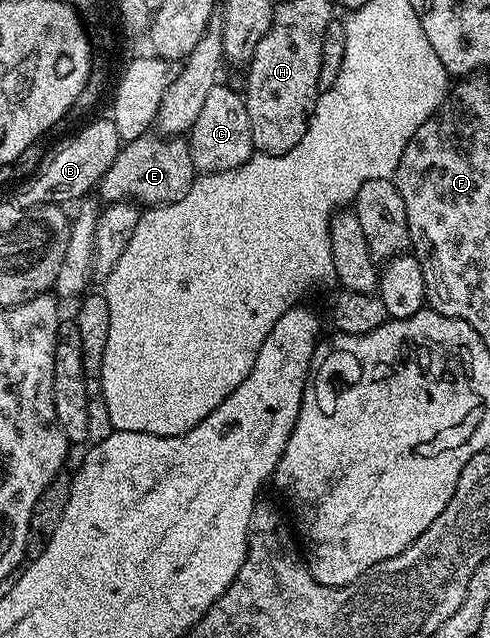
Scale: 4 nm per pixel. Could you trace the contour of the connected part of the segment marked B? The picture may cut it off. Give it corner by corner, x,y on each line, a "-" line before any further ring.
111,118
92,120
85,128
77,130
73,136
68,136
56,149
49,151
41,160
36,171
27,177
23,187
25,208
42,206
43,204
67,205
67,200
79,201
88,191
95,189
100,180
110,170
114,158
120,153
122,141

